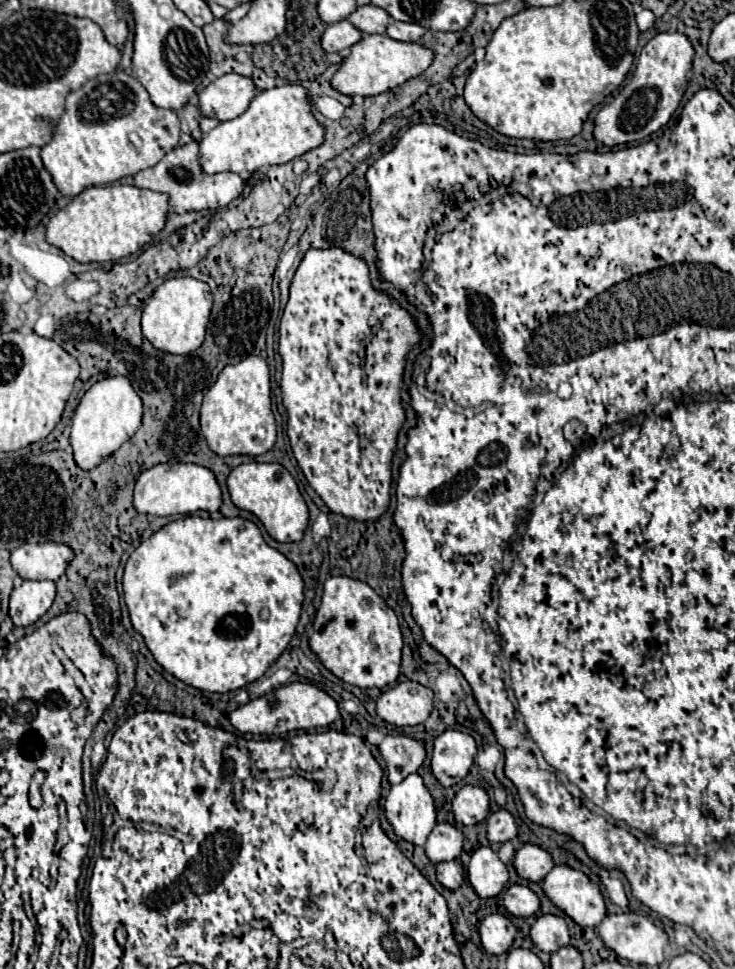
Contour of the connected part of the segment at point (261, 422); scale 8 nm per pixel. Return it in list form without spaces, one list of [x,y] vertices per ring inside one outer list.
[[[250,355],[236,365],[226,365],[204,395],[200,411],[202,433],[218,455],[262,455],[276,443],[276,419],[270,401],[270,371],[262,357]]]

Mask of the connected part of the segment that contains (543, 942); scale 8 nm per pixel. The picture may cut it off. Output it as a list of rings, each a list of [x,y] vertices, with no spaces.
[[[540,915],[530,929],[530,937],[534,945],[546,953],[554,953],[560,947],[570,945],[570,929],[566,921],[556,915]]]

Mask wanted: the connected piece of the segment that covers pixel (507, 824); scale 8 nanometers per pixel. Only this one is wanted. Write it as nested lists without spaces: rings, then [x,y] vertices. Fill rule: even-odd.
[[[500,809],[488,817],[488,839],[496,843],[510,841],[518,835],[518,825],[514,823],[514,817],[506,811]]]

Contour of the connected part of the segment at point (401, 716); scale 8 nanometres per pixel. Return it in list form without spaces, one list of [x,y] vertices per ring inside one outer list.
[[[402,681],[378,697],[376,711],[386,723],[398,727],[418,725],[432,713],[432,697],[432,689],[416,681]]]

